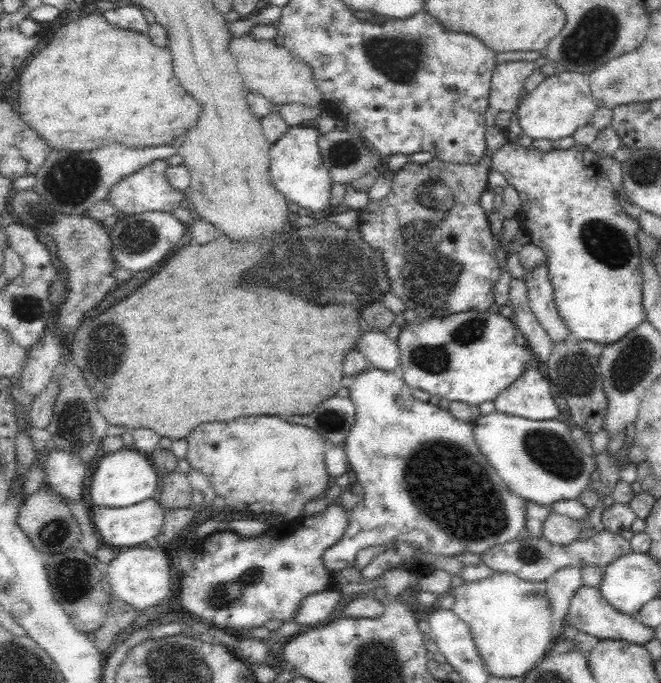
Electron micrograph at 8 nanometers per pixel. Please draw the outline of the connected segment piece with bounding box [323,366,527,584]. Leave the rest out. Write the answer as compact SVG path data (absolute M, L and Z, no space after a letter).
M370 366L366 370L362 370L360 374L350 374L350 376L343 374L342 385L348 387L349 397L355 406L355 422L354 426L350 429L348 436L344 442L346 454L348 456L348 464L354 470L356 478L364 488L364 495L360 502L353 510L348 512L349 524L345 530L343 538L336 542L335 546L328 548L323 554L324 569L330 572L341 571L343 568L354 567L356 555L359 550L368 547L382 546L382 552L376 555L362 570L361 576L363 581L373 584L376 578L383 576L386 571L397 569L409 569L415 566L413 557L414 550L419 549L430 554L444 554L446 556L462 554L462 552L472 552L474 554L484 554L484 550L490 549L492 546L504 544L518 536L525 533L526 525L526 506L527 502L521 497L516 497L500 479L497 471L489 464L489 461L480 452L479 446L476 444L474 438L474 424L473 421L460 421L456 420L449 410L443 410L438 405L425 403L416 400L412 396L411 389L405 383L405 380L398 371L382 370Z

